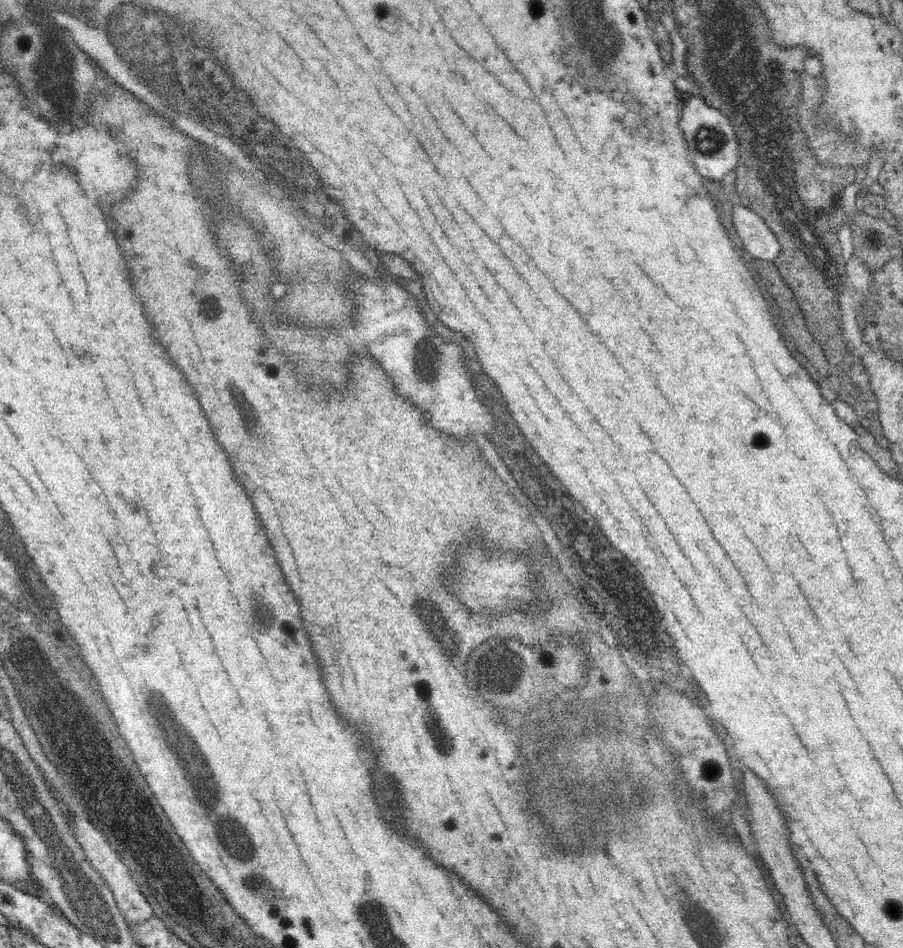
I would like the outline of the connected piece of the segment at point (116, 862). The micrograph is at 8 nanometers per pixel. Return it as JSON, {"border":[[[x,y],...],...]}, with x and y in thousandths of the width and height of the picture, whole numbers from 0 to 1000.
{"border":[[[93,897],[93,899],[100,914],[124,939],[128,954],[142,975],[162,973],[164,968],[171,966],[164,949],[148,930],[146,920],[142,918],[142,914],[137,911],[137,907],[131,903],[128,897]]]}

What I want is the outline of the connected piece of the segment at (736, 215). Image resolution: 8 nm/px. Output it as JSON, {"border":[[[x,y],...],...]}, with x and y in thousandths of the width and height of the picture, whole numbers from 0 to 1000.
{"border":[[[815,211],[815,217],[811,219],[811,238],[824,255],[824,264],[831,266],[828,272],[857,278],[866,268],[864,253],[853,245],[848,234],[835,222],[822,217],[819,211]]]}

